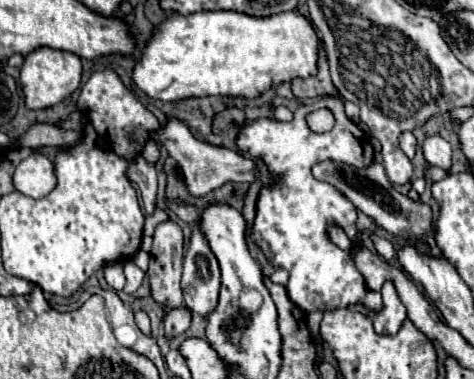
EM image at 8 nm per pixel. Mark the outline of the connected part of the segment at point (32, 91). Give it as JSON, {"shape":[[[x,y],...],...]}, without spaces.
{"shape":[[[38,48],[30,52],[20,68],[20,84],[22,84],[26,108],[42,110],[62,102],[80,86],[80,76],[82,76],[82,62],[72,52],[62,52],[52,48]]]}

